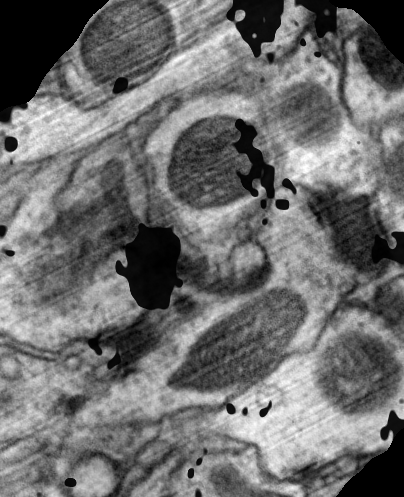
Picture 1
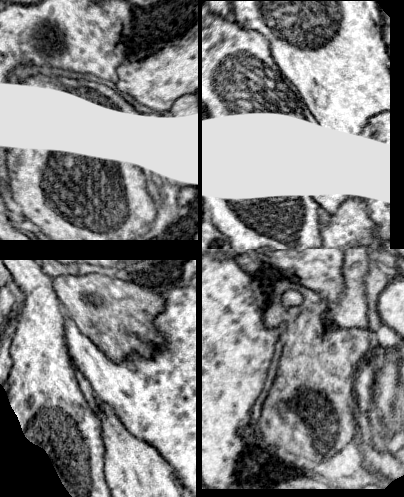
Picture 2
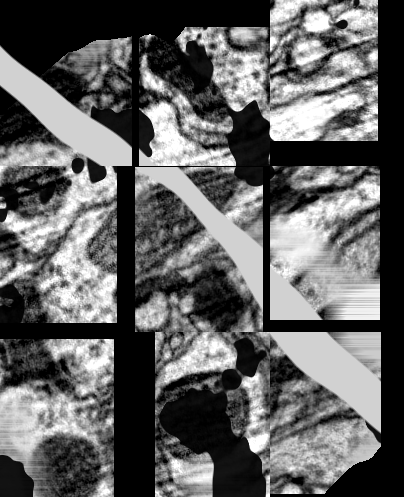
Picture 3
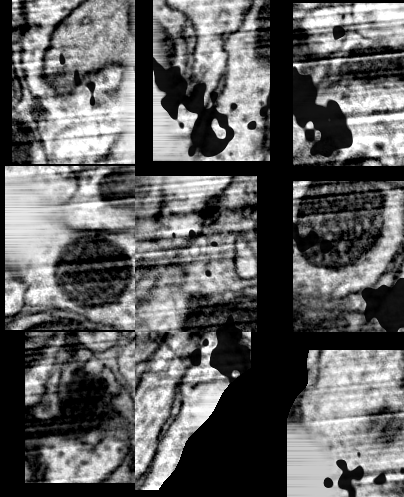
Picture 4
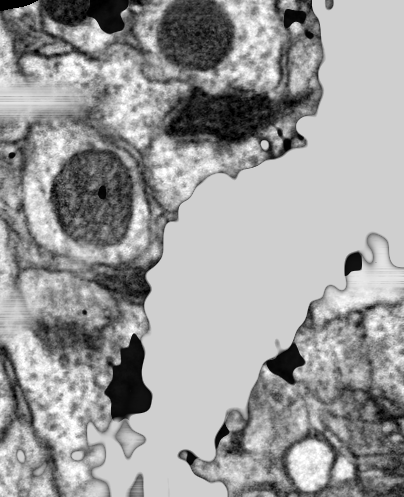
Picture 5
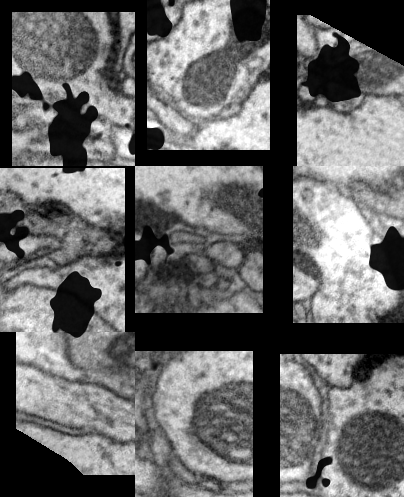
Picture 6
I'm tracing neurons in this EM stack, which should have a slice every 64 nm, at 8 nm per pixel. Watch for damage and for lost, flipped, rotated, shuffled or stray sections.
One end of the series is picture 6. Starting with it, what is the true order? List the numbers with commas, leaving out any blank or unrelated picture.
6, 4, 3, 1, 2, 5

